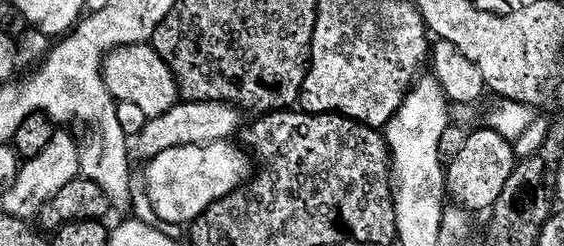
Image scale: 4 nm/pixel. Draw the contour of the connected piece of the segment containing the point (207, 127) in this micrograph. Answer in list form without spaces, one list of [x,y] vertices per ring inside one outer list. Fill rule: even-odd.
[[[190,99],[187,101],[178,101],[165,114],[153,116],[146,124],[138,139],[140,143],[135,144],[134,153],[146,159],[160,154],[162,151],[167,152],[176,148],[184,148],[186,145],[203,145],[203,143],[218,143],[221,141],[231,140],[232,134],[240,127],[241,112],[233,104],[223,103],[222,101],[202,101],[201,99]]]

